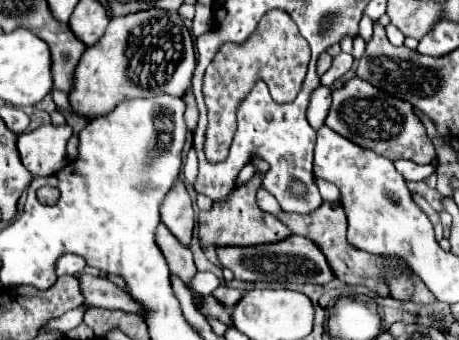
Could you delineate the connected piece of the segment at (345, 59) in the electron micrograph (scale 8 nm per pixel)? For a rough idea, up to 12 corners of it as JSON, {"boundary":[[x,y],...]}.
{"boundary":[[339,52],[333,66],[321,76],[323,86],[333,86],[353,66],[353,56]]}

